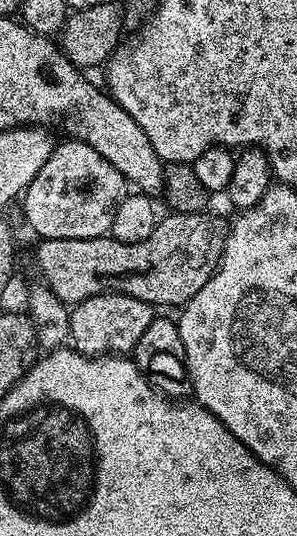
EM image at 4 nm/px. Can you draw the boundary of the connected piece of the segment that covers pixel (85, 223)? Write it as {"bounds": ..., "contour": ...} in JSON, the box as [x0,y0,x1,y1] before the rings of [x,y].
{"bounds":[22,139,127,239],"contour":[[[78,139],[56,144],[51,158],[22,194],[23,217],[39,239],[93,239],[111,232],[115,208],[127,198],[127,178],[93,147]]]}

